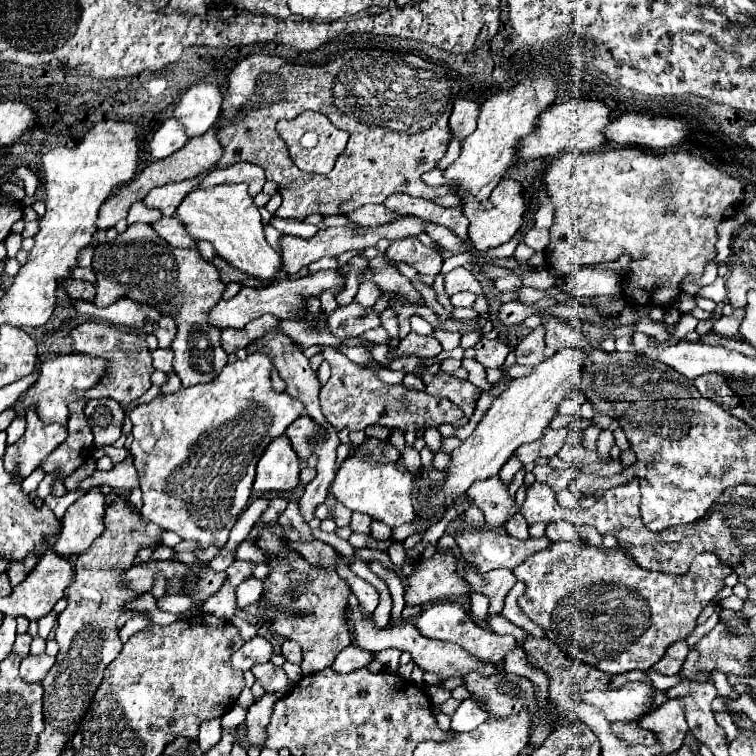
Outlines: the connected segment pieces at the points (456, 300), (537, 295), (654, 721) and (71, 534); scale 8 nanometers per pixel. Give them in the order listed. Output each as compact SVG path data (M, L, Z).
M458 292L458 294L450 296L450 302L456 308L470 308L474 304L474 300L476 300L476 296L472 292Z
M523 286L522 288L518 289L517 294L518 301L528 306L534 304L539 300L547 298L545 290L538 290L527 286Z
M668 700L658 710L644 716L640 720L640 728L656 734L656 738L662 744L662 748L666 750L666 754L676 752L682 746L682 740L688 732L682 702L680 700Z
M92 488L88 494L82 494L62 518L62 532L54 544L54 552L66 558L86 552L104 532L104 510L106 496L100 488Z

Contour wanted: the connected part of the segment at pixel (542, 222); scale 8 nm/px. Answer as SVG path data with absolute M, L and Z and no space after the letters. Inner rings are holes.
M548 198L542 200L537 213L535 214L535 226L537 228L549 229L553 224L553 205Z

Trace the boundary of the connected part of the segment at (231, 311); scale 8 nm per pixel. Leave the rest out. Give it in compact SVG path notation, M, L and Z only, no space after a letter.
M316 272L310 274L306 278L296 278L296 280L288 280L288 278L280 278L276 282L272 282L270 286L256 290L256 288L242 288L238 292L238 296L230 298L230 300L220 300L212 310L208 310L208 324L224 330L224 328L244 328L252 318L260 318L264 314L272 314L278 318L290 318L296 320L296 312L304 310L306 306L306 298L310 296L320 296L322 290L332 290L334 294L338 294L336 284L338 284L340 276L336 272Z

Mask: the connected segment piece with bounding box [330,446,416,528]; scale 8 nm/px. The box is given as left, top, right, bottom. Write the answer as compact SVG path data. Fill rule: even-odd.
M353 446L348 460L336 472L336 478L330 490L352 512L366 512L372 520L380 520L386 526L396 528L406 522L412 522L416 516L412 508L412 482L414 482L412 474L408 472L402 474L400 470L396 470L394 464L370 466L360 446Z

